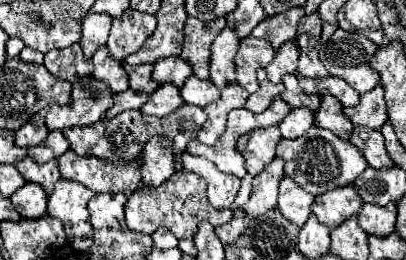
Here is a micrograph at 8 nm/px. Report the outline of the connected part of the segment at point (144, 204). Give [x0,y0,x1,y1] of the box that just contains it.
[125,170,233,238]

